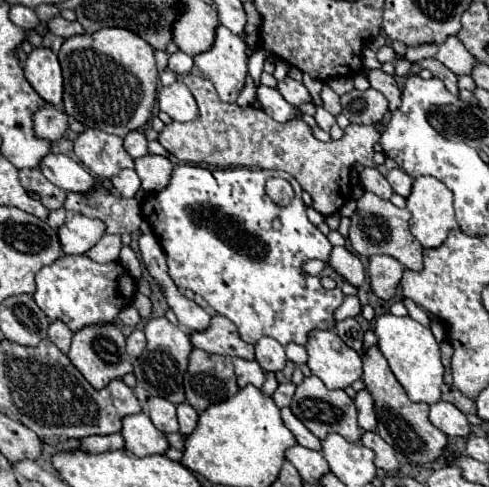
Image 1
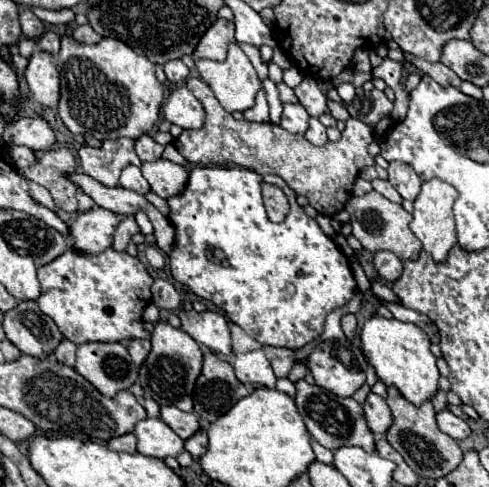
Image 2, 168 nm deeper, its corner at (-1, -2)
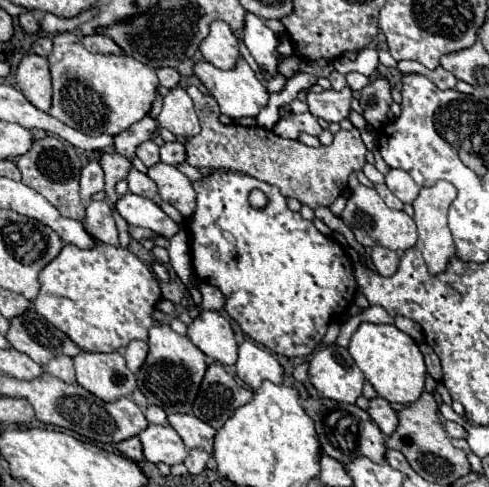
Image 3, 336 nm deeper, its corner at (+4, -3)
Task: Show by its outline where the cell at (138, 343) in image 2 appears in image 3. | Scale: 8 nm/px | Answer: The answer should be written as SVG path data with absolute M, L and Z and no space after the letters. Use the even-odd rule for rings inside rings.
M133 340L127 350L125 350L125 360L127 360L127 366L131 372L137 372L141 368L141 364L145 362L145 356L147 356L147 342L139 342L139 340Z

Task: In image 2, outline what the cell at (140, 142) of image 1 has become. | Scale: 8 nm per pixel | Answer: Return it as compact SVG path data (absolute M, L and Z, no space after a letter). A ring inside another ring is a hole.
M142 135L138 141L136 141L136 153L142 161L156 161L162 157L164 153L164 145L156 143L150 135Z

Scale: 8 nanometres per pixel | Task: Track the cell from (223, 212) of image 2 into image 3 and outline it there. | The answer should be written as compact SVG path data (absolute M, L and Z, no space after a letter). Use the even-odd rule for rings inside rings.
M215 170L201 180L195 180L193 190L197 192L197 208L193 216L187 218L187 228L191 232L191 262L195 276L223 292L225 312L251 340L287 358L309 356L315 346L321 344L327 326L339 320L355 298L357 282L347 252L339 242L323 236L313 222L301 218L299 212L289 210L279 188L273 184L241 172ZM255 188L267 196L269 202L265 208L253 208L249 204L249 192Z

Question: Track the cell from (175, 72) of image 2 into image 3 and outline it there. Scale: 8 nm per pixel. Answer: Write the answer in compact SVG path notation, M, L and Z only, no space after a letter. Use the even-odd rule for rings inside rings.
M159 68L157 76L159 76L161 86L165 86L165 88L175 88L179 84L179 78L181 78L175 68Z

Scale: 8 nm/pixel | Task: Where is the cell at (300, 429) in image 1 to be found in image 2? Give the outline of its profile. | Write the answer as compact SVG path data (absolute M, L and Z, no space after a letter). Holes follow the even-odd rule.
M312 441L312 449L314 449L316 459L318 459L320 463L326 463L326 465L332 465L332 463L334 463L334 453L332 453L330 449L322 447L318 441Z

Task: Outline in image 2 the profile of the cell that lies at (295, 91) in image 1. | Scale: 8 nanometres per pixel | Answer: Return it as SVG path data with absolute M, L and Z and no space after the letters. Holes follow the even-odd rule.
M304 77L304 81L294 89L296 97L300 99L300 105L312 115L312 117L320 117L324 113L328 113L328 103L324 93L320 91L320 87L316 85L314 79Z

